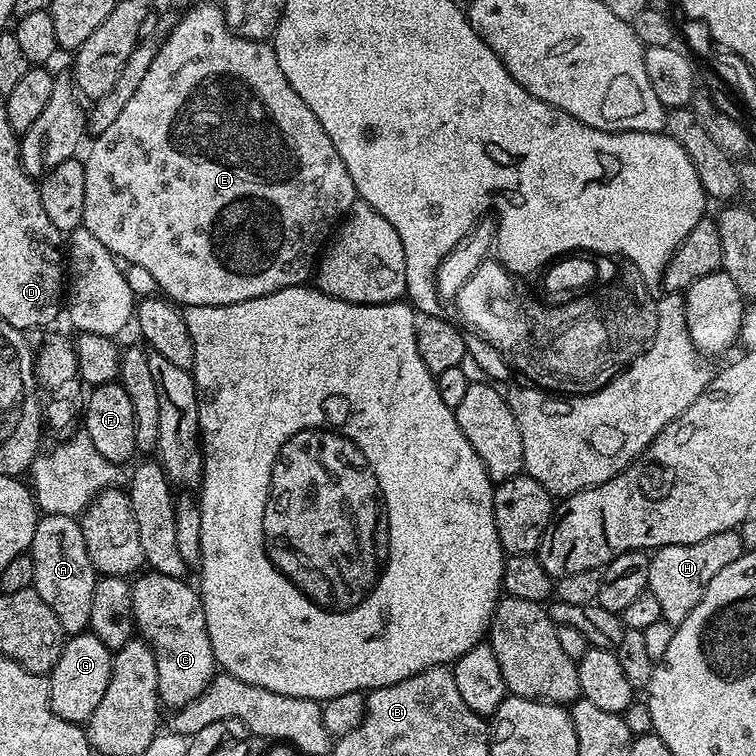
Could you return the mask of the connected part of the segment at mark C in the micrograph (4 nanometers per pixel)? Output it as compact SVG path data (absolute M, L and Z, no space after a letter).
M151 570L137 575L132 585L132 617L136 619L135 631L152 645L152 654L158 668L158 694L160 703L165 709L175 710L194 702L217 675L218 665L214 658L214 650L210 646L210 634L206 626L204 603L200 601L200 593L195 587L187 584L187 579L170 578L166 574L158 574Z

